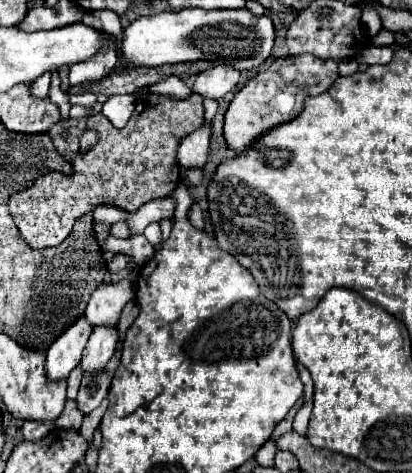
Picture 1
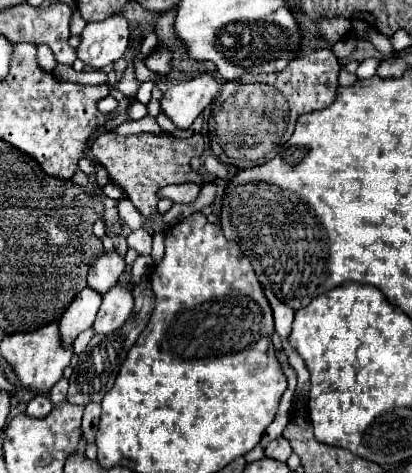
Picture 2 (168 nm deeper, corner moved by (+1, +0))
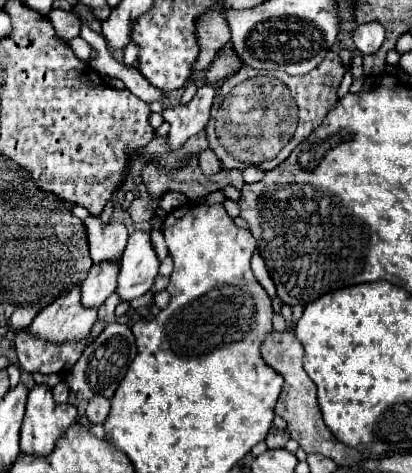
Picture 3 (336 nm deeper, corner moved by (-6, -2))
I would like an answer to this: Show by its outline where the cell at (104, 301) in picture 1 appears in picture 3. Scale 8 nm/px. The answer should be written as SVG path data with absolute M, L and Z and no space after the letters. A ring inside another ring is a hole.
M88 217L84 219L84 227L90 245L90 257L94 263L122 257L128 239L128 229L122 221L104 223L100 217Z

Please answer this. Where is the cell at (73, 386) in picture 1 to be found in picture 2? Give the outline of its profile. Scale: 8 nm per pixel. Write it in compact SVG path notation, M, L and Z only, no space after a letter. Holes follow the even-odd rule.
M87 329L85 333L81 333L81 337L77 337L77 339L75 339L73 353L75 353L75 355L81 355L81 353L87 349L87 345L89 345L91 337L93 337L93 331L91 331L91 329Z

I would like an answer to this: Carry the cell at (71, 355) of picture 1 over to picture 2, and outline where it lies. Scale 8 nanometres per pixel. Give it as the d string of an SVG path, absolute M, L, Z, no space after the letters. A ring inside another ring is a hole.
M83 289L75 297L75 301L69 305L69 309L59 321L59 337L65 347L71 347L77 335L93 325L99 305L101 305L101 295L95 293L93 289Z

